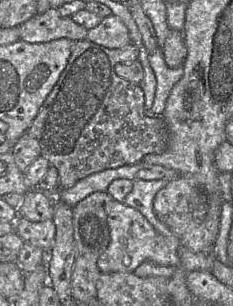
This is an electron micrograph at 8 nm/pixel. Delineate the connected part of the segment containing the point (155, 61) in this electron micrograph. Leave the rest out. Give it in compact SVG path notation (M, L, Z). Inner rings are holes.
M160 48L151 54L148 52L148 59L157 81L155 98L150 111L162 115L168 96L173 86L182 78L184 68L183 65L176 68L168 67Z

